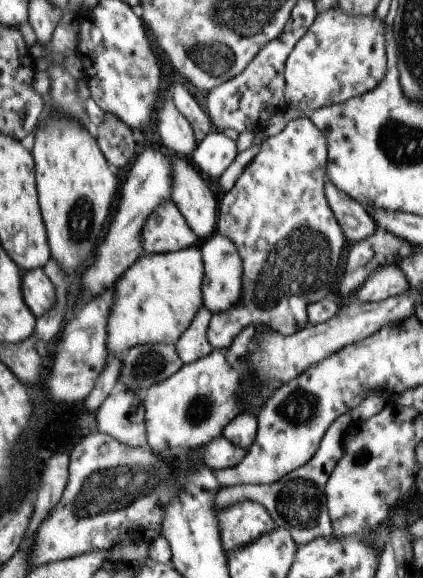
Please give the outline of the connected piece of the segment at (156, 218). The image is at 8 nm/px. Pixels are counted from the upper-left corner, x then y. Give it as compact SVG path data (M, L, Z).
M171 200L155 206L141 228L143 254L175 252L199 243Z

